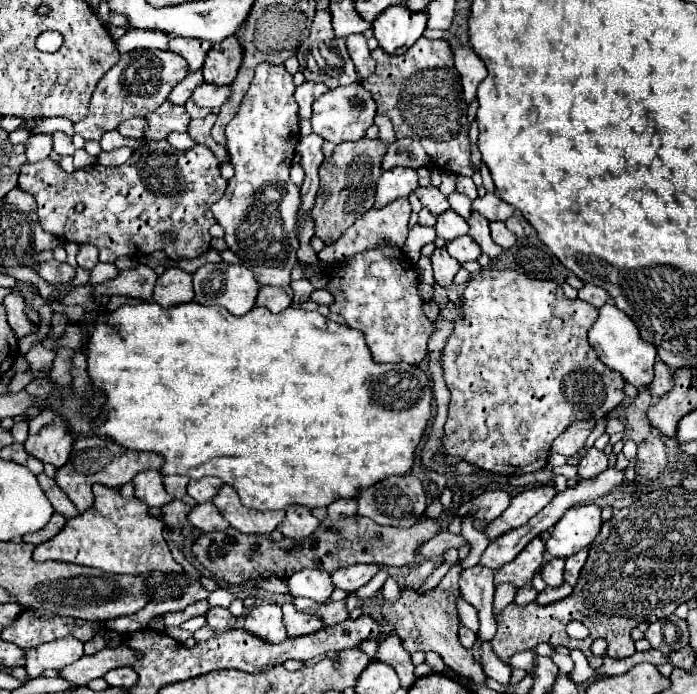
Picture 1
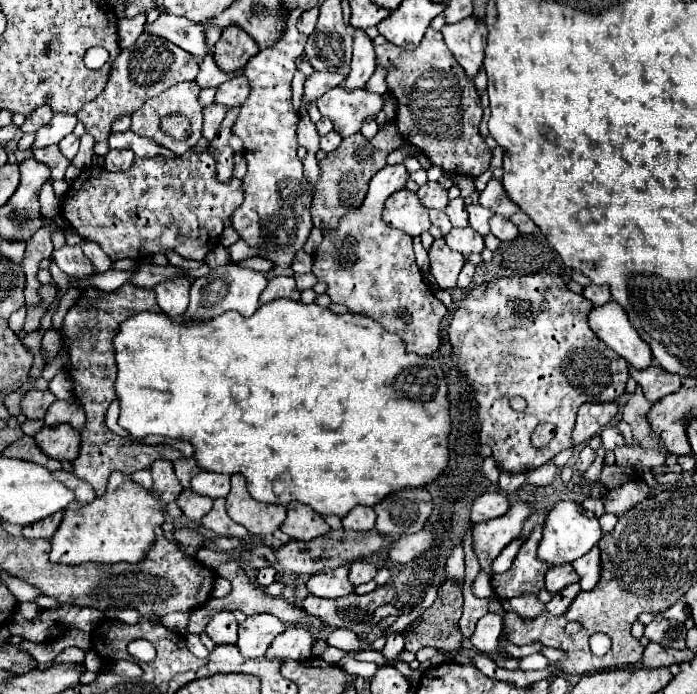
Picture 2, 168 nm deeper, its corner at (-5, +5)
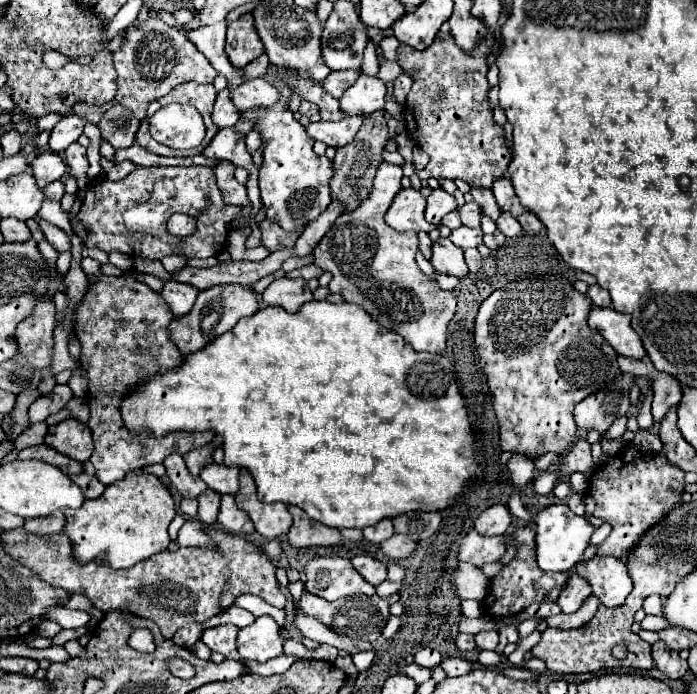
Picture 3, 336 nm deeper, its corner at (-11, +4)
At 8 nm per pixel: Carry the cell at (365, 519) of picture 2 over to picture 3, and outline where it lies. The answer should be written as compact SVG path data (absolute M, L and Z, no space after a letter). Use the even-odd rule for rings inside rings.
M387 518L387 520L379 520L379 524L373 524L373 526L363 528L363 538L369 540L369 542L379 544L379 542L391 538L393 532L395 530L393 530L393 524L391 524L391 518Z

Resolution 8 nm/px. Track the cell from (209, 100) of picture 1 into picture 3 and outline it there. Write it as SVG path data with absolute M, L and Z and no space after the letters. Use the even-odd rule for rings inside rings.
M255 78L241 84L239 88L233 88L231 100L239 112L245 112L249 108L275 104L275 100L279 100L279 92L265 78Z

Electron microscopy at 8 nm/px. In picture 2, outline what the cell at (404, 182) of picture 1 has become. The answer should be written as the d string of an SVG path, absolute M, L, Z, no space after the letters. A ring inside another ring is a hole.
M403 163L401 165L385 165L381 171L377 171L373 175L363 205L359 209L355 209L353 213L351 211L345 213L335 229L329 229L323 233L323 241L313 255L313 275L319 281L327 283L327 287L329 287L327 295L331 297L333 303L347 305L351 313L367 315L373 321L377 321L385 331L397 333L407 343L407 351L417 353L417 355L431 355L433 351L437 351L437 347L441 343L439 323L445 317L447 307L431 293L431 289L423 281L423 275L413 257L411 237L399 229L389 229L389 225L383 223L383 219L381 219L383 203L387 201L389 195L403 189L407 179L409 179L409 173Z

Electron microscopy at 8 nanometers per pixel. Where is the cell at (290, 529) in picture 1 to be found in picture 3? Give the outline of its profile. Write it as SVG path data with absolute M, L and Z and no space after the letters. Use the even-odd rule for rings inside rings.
M289 506L289 512L293 516L293 526L287 534L289 544L297 548L333 546L341 540L341 532L337 528L329 528L325 524L319 524L317 520L311 520L299 506Z

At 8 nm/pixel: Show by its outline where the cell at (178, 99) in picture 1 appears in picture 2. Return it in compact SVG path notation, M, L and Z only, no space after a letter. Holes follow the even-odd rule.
M207 55L207 57L201 61L201 71L199 71L199 75L197 75L195 81L205 89L205 87L217 87L217 85L221 85L221 83L225 83L225 81L237 77L237 75L243 75L243 71L225 73L225 71L221 71L221 69L217 67L217 63L213 61L213 57Z

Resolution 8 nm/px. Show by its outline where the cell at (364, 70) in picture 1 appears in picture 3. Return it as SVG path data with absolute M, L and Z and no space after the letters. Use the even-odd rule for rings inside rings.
M361 74L359 80L341 96L341 110L347 114L371 114L385 108L385 84L375 76Z

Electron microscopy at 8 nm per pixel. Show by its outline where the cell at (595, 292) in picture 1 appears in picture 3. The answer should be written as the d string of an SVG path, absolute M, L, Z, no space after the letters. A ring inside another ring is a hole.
M595 284L595 286L589 286L587 296L593 300L595 306L603 306L603 308L613 306L613 304L611 304L611 296L609 296L609 292L607 292L605 288L599 288L597 284Z

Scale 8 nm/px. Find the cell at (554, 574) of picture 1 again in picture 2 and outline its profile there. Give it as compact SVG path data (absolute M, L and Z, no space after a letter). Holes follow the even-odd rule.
M567 563L565 567L551 567L545 575L545 587L551 595L557 595L561 589L565 589L571 583L577 583L579 575L573 571L573 567Z

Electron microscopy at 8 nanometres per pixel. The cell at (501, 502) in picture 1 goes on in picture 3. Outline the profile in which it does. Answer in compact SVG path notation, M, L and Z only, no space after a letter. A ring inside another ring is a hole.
M495 504L479 514L479 518L475 520L475 530L487 536L497 536L497 534L505 534L509 524L511 524L509 508Z

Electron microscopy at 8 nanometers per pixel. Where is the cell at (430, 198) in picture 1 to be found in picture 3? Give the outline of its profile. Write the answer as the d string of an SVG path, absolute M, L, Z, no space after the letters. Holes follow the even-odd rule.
M435 188L429 196L427 196L427 210L425 210L425 218L433 224L439 224L439 220L447 214L447 212L453 212L457 208L457 202L455 202L455 196L451 194L453 198L453 208L449 208L449 194L441 188Z

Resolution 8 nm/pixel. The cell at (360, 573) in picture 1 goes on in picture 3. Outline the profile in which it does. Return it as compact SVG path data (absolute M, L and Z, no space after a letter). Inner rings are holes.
M361 554L361 556L355 556L351 562L353 562L355 570L373 586L379 586L387 576L387 566L383 562L379 562L379 560L371 558L371 556Z

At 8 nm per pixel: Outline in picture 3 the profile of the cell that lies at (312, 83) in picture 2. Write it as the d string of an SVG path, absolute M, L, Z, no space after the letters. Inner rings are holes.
M345 70L345 72L331 72L327 80L323 80L323 90L335 98L341 98L343 92L357 80L359 70Z

